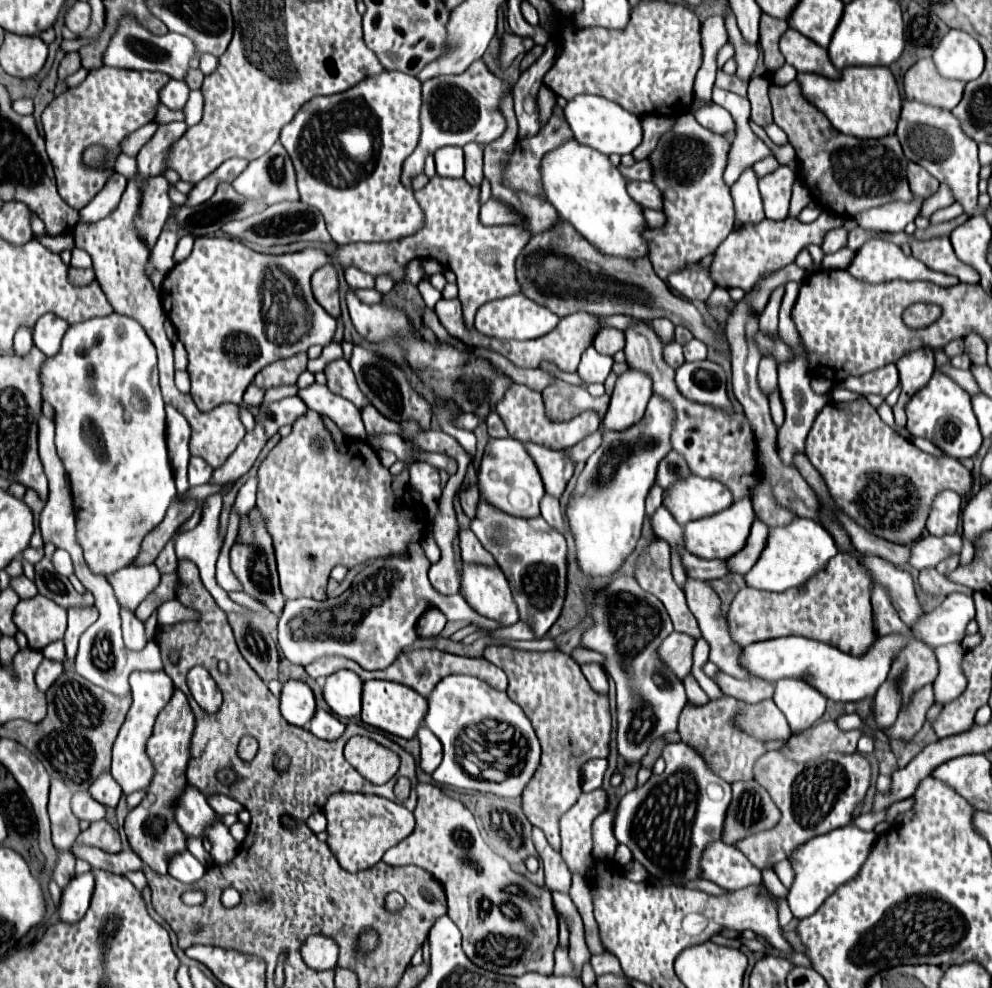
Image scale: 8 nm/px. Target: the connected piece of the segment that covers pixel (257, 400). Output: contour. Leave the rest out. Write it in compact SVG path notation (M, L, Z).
M251 384L243 396L243 404L251 404L251 406L257 406L263 402L263 396L265 396L265 390L263 388L257 388L255 384Z

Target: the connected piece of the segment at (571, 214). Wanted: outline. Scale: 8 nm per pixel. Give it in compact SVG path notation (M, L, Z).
M569 140L543 156L541 180L545 196L555 206L557 214L569 220L579 234L597 246L597 250L631 260L647 256L649 248L643 238L647 222L643 218L643 210L633 202L633 198L629 198L627 180L609 162L609 156L583 146L577 140Z

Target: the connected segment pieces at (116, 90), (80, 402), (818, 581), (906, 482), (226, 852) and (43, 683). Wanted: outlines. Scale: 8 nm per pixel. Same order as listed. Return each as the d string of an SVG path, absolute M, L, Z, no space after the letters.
M101 66L91 70L79 86L65 90L45 108L41 122L45 130L47 154L55 170L57 190L71 208L81 210L87 206L113 172L103 168L91 170L83 166L83 150L91 144L101 144L119 154L121 140L153 120L155 106L159 104L159 90L169 80L171 78L167 74Z
M109 314L109 316L103 316L103 318L91 318L91 320L69 326L67 334L63 336L59 352L55 356L49 356L41 364L39 380L41 380L43 402L49 402L53 406L53 410L55 410L55 446L57 446L57 454L59 454L59 458L61 458L67 474L69 474L69 482L71 482L75 524L77 524L77 542L83 548L85 562L87 562L87 566L89 566L89 570L93 574L101 574L101 576L115 574L117 570L121 570L125 566L131 566L135 562L145 534L149 534L163 520L163 516L167 512L167 506L177 496L173 470L171 470L169 456L167 456L165 404L163 404L163 398L161 398L161 390L159 390L155 346L153 346L153 342L149 342L149 336L145 334L145 330L141 330L141 326L137 326L137 322L133 318L125 318L121 314Z
M839 552L823 570L813 574L803 586L789 588L781 594L767 590L739 590L727 612L733 642L747 646L781 636L805 636L833 644L845 654L863 656L875 642L871 612L871 578L857 558Z
M861 398L861 400L857 400L857 402L831 402L831 404L827 404L827 406L819 412L819 416L815 418L813 428L811 428L811 432L809 432L807 440L805 440L805 454L807 454L807 458L811 460L811 464L813 464L813 466L821 472L821 476L825 478L827 488L829 488L829 492L831 492L835 504L837 504L845 514L849 514L849 518L857 520L865 530L873 532L875 536L881 536L881 538L885 538L885 540L891 540L891 542L897 542L897 544L903 544L903 546L913 544L913 542L925 532L925 518L929 516L929 506L933 504L933 498L935 498L941 490L947 490L947 488L949 488L949 490L955 490L955 492L961 494L961 496L965 496L965 494L971 490L971 476L967 476L967 468L961 466L961 462L959 462L957 458L925 454L923 450L919 450L917 446L913 446L907 438L899 436L889 424L885 424L885 422L879 418L879 414L875 412L875 408L873 408L865 398Z
M215 822L213 826L203 830L203 838L207 838L211 842L211 858L217 864L225 864L231 862L233 856L237 854L237 842L233 840L233 836L229 834L229 828L223 822Z
M43 660L37 674L35 674L35 682L37 682L37 688L41 692L47 692L49 686L61 676L63 672L63 664L61 662L51 662L51 660Z

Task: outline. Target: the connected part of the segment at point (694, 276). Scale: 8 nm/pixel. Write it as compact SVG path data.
M693 264L677 274L671 274L667 282L687 300L705 300L715 288L707 270L703 270L699 264Z

